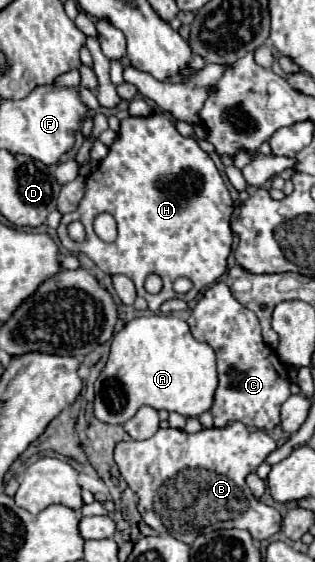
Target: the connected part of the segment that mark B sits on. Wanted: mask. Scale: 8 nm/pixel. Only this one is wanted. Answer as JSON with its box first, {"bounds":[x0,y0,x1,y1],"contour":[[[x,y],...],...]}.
{"bounds":[115,422,281,544],"contour":[[[241,422],[225,428],[203,428],[197,434],[159,428],[153,438],[119,442],[115,462],[139,498],[137,510],[143,522],[157,534],[171,534],[193,544],[197,536],[213,530],[243,528],[255,540],[265,540],[279,532],[281,514],[251,494],[245,476],[255,472],[275,448],[277,444],[267,432],[249,430]]]}

